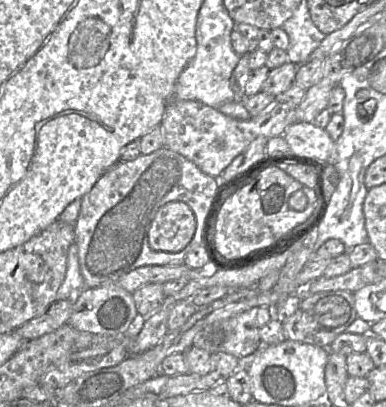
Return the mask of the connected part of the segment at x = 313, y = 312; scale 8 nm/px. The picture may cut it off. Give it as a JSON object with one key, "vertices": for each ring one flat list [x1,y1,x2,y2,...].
{"vertices":[[348,291,320,292,300,299,296,312,282,323,286,338,322,348,328,348,337,336,358,317,353,293]]}

